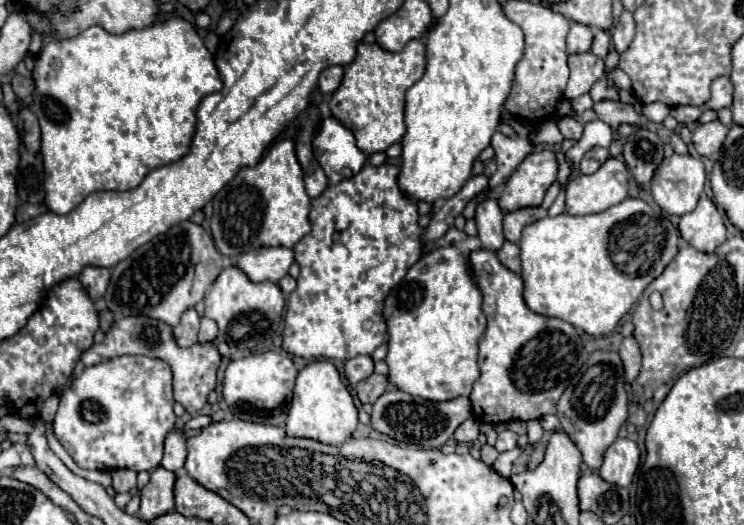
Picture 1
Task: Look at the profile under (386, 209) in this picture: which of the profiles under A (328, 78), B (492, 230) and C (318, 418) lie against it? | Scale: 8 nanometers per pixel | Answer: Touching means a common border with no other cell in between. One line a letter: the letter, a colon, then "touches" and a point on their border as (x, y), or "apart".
A: apart
B: apart
C: touches (320, 358)

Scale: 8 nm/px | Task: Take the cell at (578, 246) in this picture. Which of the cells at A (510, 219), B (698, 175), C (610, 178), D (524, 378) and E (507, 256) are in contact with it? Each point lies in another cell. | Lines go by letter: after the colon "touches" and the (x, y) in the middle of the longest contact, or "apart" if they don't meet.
A: touches (529, 223)
B: touches (661, 211)
C: touches (599, 211)
D: touches (541, 313)
E: touches (519, 258)

